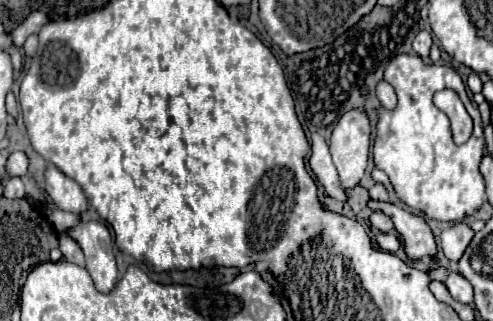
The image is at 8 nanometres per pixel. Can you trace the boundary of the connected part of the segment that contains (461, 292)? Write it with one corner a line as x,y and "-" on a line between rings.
450,272
450,276
446,278
446,288
452,294
452,298
456,298
458,302
464,302
464,304
474,302
472,284
468,284
468,280
464,280
464,276
460,276
460,272

